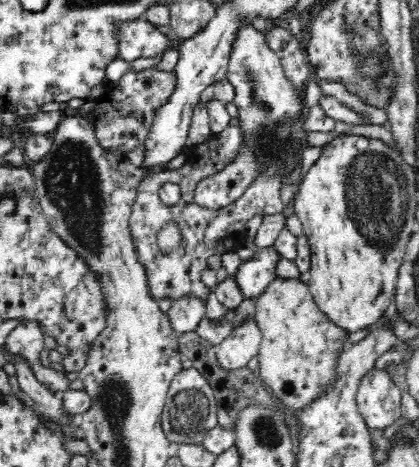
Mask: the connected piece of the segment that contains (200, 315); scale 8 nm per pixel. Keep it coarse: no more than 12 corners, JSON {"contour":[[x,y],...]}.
{"contour":[[193,293],[172,302],[168,312],[177,332],[196,331],[208,312]]}

